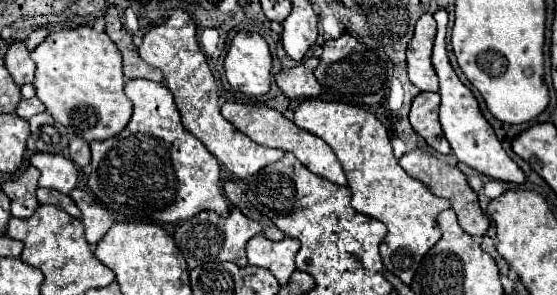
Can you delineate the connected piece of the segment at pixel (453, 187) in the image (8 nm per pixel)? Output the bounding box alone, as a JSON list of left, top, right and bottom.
[399,150,489,236]

